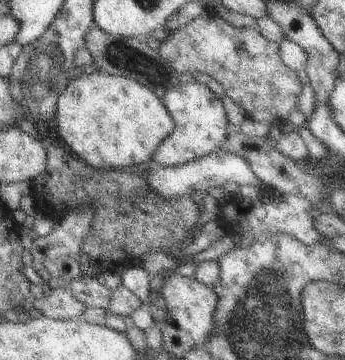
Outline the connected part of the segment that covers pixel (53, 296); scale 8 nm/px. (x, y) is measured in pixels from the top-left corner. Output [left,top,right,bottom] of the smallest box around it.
[30,287,86,319]

